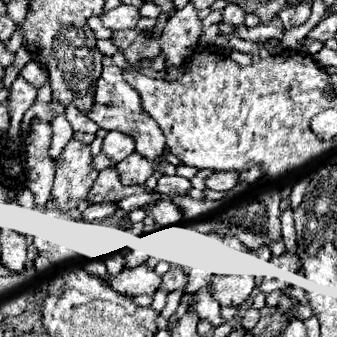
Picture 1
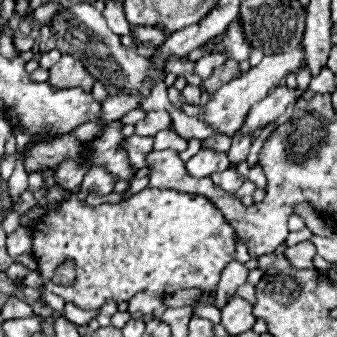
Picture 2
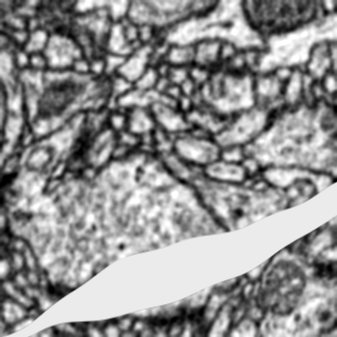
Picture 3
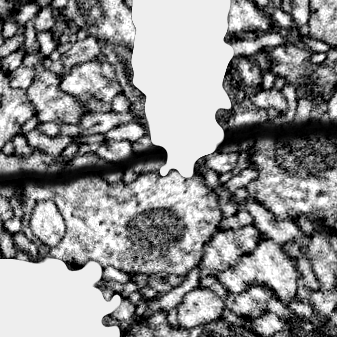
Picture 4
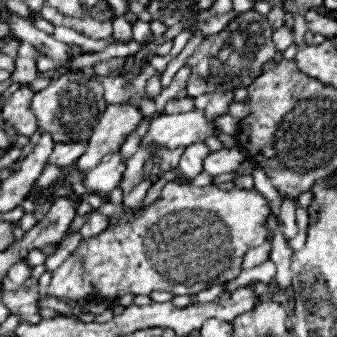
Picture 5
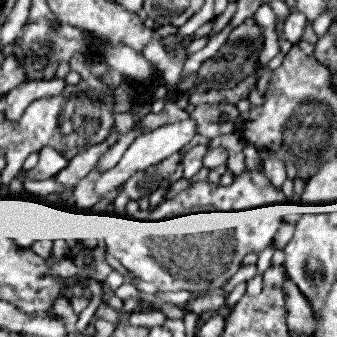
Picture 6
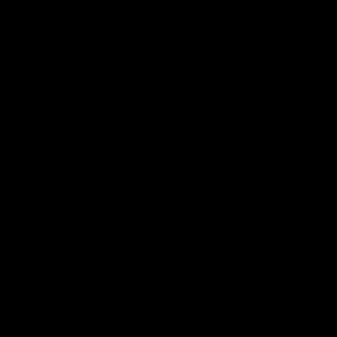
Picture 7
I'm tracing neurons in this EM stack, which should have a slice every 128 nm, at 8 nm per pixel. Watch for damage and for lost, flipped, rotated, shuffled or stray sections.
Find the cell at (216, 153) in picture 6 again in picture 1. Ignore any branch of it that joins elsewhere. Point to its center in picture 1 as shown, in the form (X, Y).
(118, 144)

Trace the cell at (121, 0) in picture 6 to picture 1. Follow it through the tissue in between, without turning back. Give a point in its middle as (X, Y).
(92, 331)

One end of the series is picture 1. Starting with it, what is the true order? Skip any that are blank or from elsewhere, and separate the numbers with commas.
1, 3, 2, 4, 5, 6

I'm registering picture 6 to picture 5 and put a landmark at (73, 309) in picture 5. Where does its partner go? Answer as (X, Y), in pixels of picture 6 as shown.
(74, 294)

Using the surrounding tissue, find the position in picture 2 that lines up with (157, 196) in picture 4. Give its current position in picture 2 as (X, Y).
(175, 210)

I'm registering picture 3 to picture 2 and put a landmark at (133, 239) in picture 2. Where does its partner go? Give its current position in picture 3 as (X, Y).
(124, 218)

